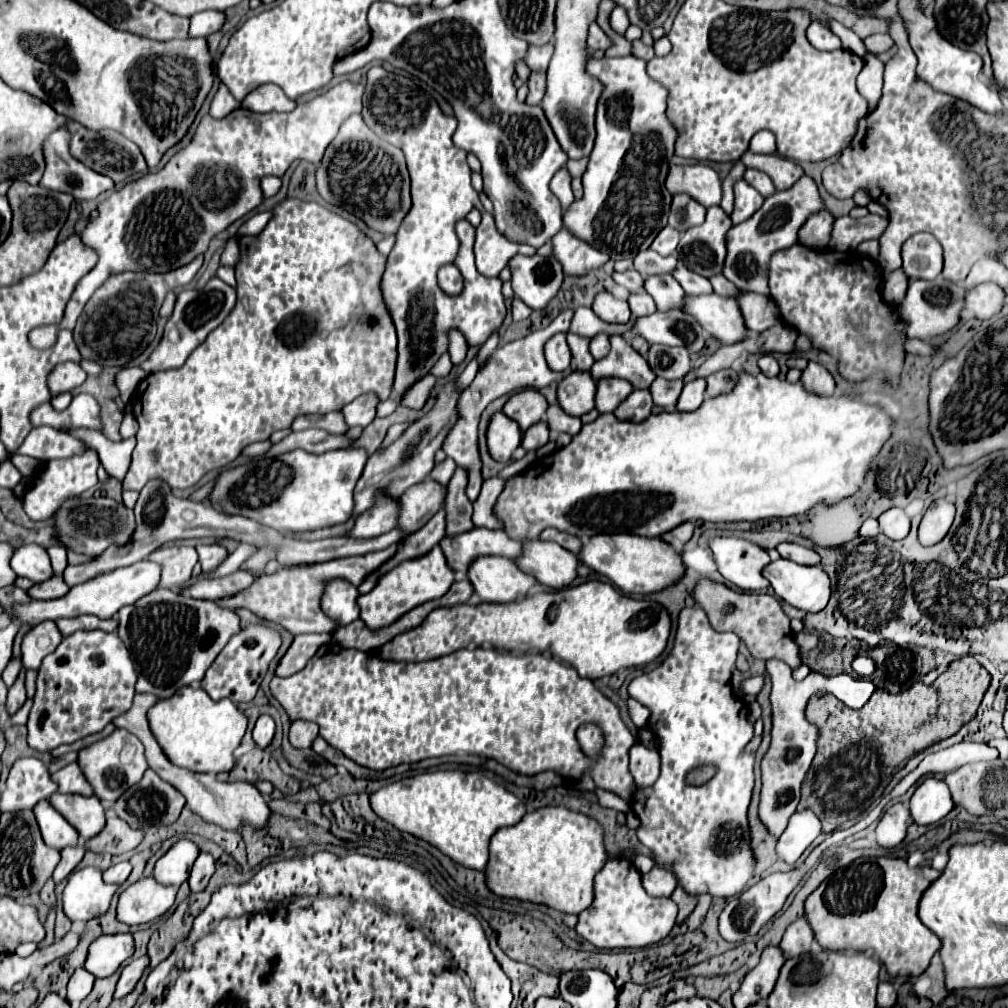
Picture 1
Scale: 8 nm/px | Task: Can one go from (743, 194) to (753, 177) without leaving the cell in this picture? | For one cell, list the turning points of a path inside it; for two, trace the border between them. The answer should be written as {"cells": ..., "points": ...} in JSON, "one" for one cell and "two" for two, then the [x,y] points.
{"cells":"two","points":[[744,179],[750,186],[752,186],[752,188],[755,188],[758,192],[760,192],[760,194],[765,199]]}

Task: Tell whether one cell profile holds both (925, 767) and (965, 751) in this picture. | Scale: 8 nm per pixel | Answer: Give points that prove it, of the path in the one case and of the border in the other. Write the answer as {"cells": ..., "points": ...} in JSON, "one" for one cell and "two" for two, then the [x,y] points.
{"cells":"one","points":[[945,762]]}

